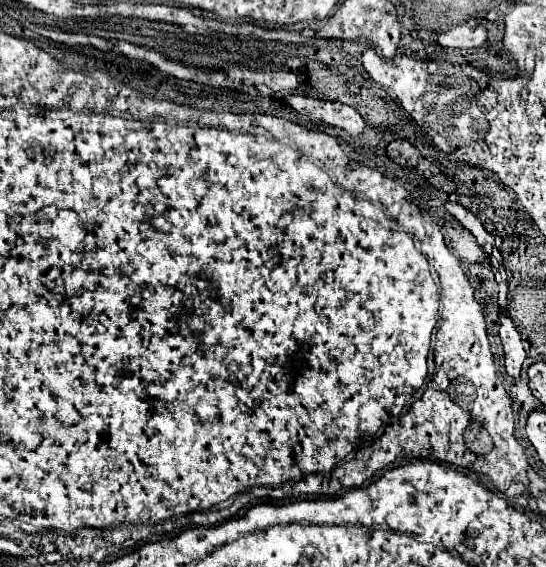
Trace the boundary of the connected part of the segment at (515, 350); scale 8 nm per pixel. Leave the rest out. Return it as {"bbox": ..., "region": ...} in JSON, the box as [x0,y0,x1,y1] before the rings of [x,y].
{"bbox":[502,338,526,377],"region":[[[502,338],[504,354],[506,354],[506,372],[510,376],[519,377],[526,352],[522,346],[522,338]]]}

